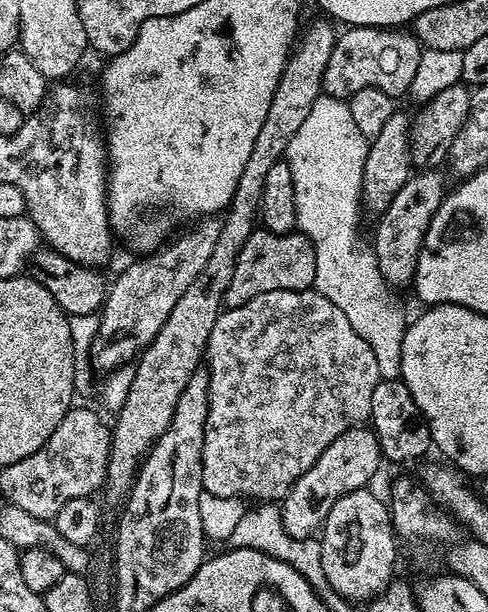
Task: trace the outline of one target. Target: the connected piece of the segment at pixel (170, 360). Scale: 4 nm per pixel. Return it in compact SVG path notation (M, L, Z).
M321 19L301 29L290 55L286 57L276 94L272 94L272 106L268 106L268 114L260 125L260 134L256 134L252 154L240 173L240 182L236 182L236 194L224 213L220 238L216 238L216 247L208 257L204 270L200 270L200 278L196 278L196 282L180 294L180 302L172 306L172 314L168 314L156 338L152 338L150 345L142 349L137 357L131 389L122 408L113 417L114 424L112 420L104 485L104 493L110 500L122 502L130 495L130 487L147 452L158 441L160 434L168 430L168 422L172 422L172 414L176 414L176 402L180 402L180 394L184 394L188 378L203 367L206 343L212 334L212 326L216 326L216 318L224 311L228 282L232 282L232 270L236 270L236 258L240 250L244 250L244 242L248 242L256 230L266 177L272 166L283 163L288 142L296 138L296 130L300 130L304 118L308 118L312 106L319 103L323 95L324 70L328 66L328 58L332 58L332 46L338 41L339 33L334 32L335 25L329 19Z

